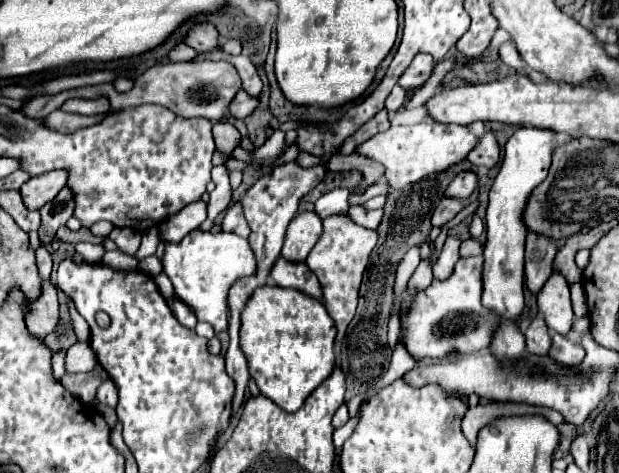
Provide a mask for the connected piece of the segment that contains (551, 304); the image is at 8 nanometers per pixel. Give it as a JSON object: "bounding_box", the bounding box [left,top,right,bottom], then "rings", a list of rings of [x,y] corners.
{"bounding_box":[538,269,574,335],"rings":[[[556,269],[544,287],[538,293],[538,311],[544,315],[546,325],[556,331],[568,335],[574,323],[572,299],[570,299],[570,285],[566,277]]]}

